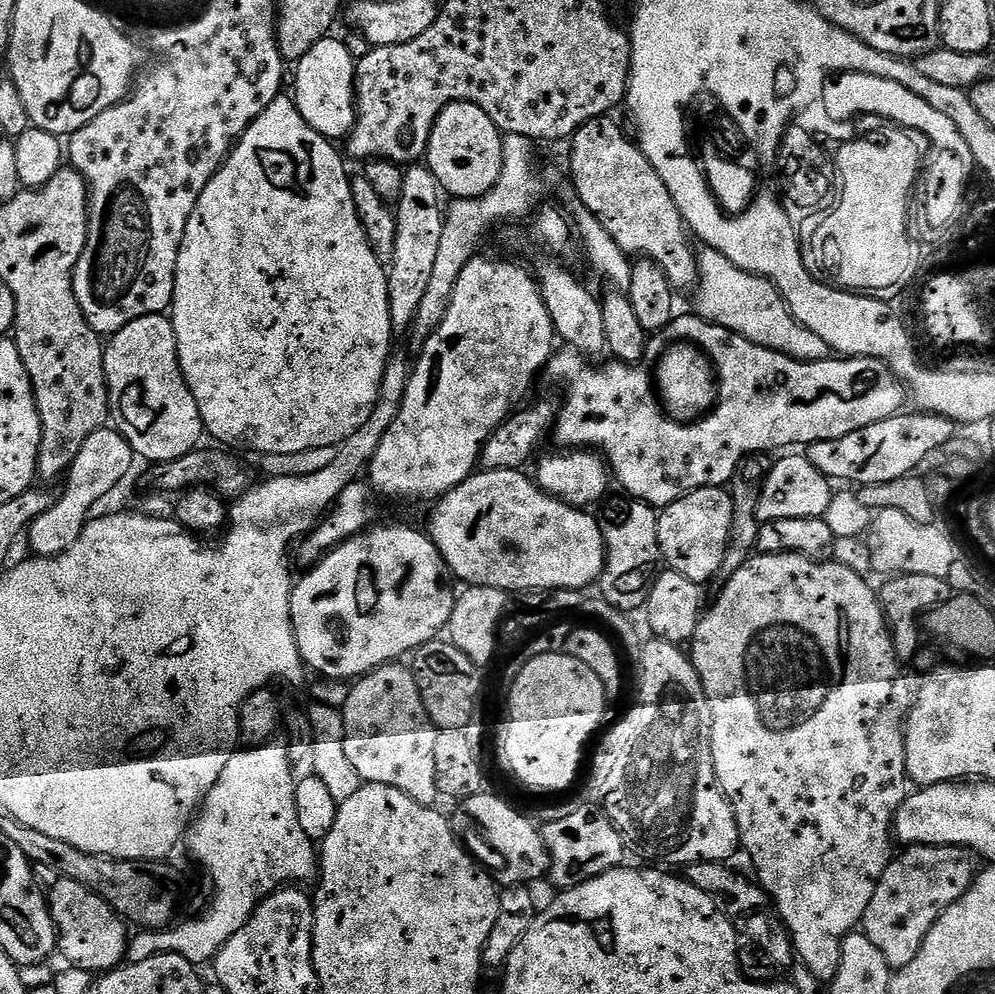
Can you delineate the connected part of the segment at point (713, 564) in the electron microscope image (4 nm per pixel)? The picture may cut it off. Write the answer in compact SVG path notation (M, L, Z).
M699 488L693 492L687 492L659 513L656 525L663 563L671 571L690 578L696 584L707 585L707 580L710 578L712 580L717 575L719 567L722 566L730 538L731 518L732 502L729 493L724 488Z

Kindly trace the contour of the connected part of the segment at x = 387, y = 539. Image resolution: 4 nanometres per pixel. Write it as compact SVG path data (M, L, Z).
M384 524L381 528L377 526L369 527L352 540L347 540L345 544L340 544L333 548L323 560L315 566L309 567L304 577L297 579L292 585L292 597L290 598L290 618L292 619L292 629L296 645L300 651L305 665L312 668L317 673L317 677L333 682L355 682L362 676L368 675L375 668L382 668L386 664L399 661L400 656L407 657L415 653L416 649L424 644L429 644L431 640L437 639L447 629L448 619L452 616L452 611L456 605L457 593L452 592L453 581L450 579L448 563L442 558L438 546L434 546L432 539L428 537L427 531L411 528L408 524Z

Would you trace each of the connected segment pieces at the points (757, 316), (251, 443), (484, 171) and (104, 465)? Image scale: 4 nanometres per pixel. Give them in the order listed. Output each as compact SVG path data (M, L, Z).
M713 248L699 249L696 265L698 266L699 281L694 289L696 295L695 315L729 328L734 334L754 342L758 346L766 346L778 354L786 354L795 360L826 360L830 350L814 330L806 330L796 323L784 301L780 291L766 278L750 274Z
M282 94L282 95L281 95L281 96L279 96L279 97L278 97L278 99L277 99L277 100L275 100L275 101L274 101L274 102L270 102L270 106L266 106L266 110L262 110L262 114L261 114L261 115L260 115L260 116L259 116L259 117L258 117L258 118L257 118L257 120L255 120L255 121L254 121L254 122L253 122L253 124L251 124L251 126L250 126L250 127L248 127L248 128L247 128L247 129L246 129L246 130L245 130L245 131L244 131L244 135L243 135L243 136L241 136L241 137L240 137L240 139L239 139L239 140L237 140L237 141L235 141L235 144L234 144L234 147L233 147L233 149L232 149L232 151L231 151L231 152L229 152L229 153L228 153L228 159L227 159L227 160L225 160L225 161L224 161L224 163L223 163L223 164L221 164L221 165L220 165L220 169L218 169L218 171L217 171L217 172L216 172L216 177L215 177L215 178L213 178L213 180L211 180L211 182L210 182L210 183L208 183L208 185L207 185L207 186L206 186L206 190L202 190L202 194L201 194L201 195L200 195L200 197L199 197L199 198L198 198L198 206L194 206L194 214L190 214L190 222L186 222L186 234L185 234L185 235L184 235L184 237L183 237L183 238L182 238L182 246L181 246L181 247L180 247L180 253L179 253L179 254L178 254L178 266L177 266L177 267L176 267L176 281L175 281L175 282L174 282L174 298L173 298L173 299L172 299L172 306L171 306L171 309L170 309L170 319L171 319L171 322L172 322L172 325L173 325L173 326L174 326L174 334L175 334L175 335L176 335L176 345L177 345L177 346L178 346L178 358L179 358L179 359L180 359L180 369L181 369L181 370L182 370L182 374L183 374L183 375L184 375L184 377L185 377L185 378L186 378L186 382L187 382L187 383L188 383L188 385L189 385L189 386L190 386L190 394L194 394L194 402L198 402L198 414L199 414L199 415L200 415L200 417L201 417L201 418L202 418L202 422L203 422L203 423L204 423L204 430L205 430L205 433L207 433L207 435L208 435L208 436L209 436L209 437L210 437L210 436L211 436L211 435L212 435L212 436L213 436L213 438L214 438L214 439L216 439L216 440L221 440L221 442L222 442L222 443L224 443L224 444L221 444L221 445L224 445L224 446L227 446L227 447L228 447L228 448L229 448L229 449L232 449L232 450L240 450L240 449L236 449L236 448L249 448L249 450L250 450L250 451L252 451L252 452L256 452L256 453L255 453L255 454L302 454L302 450L318 450L318 446L339 446L339 445L341 445L341 444L343 444L343 443L344 443L344 441L346 441L346 440L348 440L348 439L349 439L349 438L350 438L350 437L351 437L351 436L352 436L352 435L354 435L354 433L356 433L356 431L358 431L358 429L359 429L359 428L361 428L361 427L362 427L362 426L366 426L366 422L367 422L367 421L368 421L368 419L369 419L369 418L370 418L370 410L374 410L374 402L378 402L378 390L379 390L379 389L380 389L380 387L381 387L381 386L382 386L382 374L383 374L383 373L384 373L384 371L385 371L385 370L386 370L386 366L387 366L387 365L388 365L388 357L389 357L389 356L391 356L391 355L392 355L392 353L393 353L393 351L394 351L394 345L392 345L392 339L394 339L394 333L393 333L393 330L392 330L392 323L391 323L391 322L390 322L390 298L389 298L389 297L388 297L388 274L387 274L387 271L386 271L386 268L385 268L385 265L383 265L383 264L380 264L380 263L379 263L379 262L378 262L378 258L374 258L374 250L370 250L370 242L369 242L369 241L368 241L368 239L367 239L367 238L366 238L366 230L365 230L365 229L364 229L364 227L363 227L363 226L362 226L362 222L361 222L361 221L360 221L360 219L359 219L359 218L358 218L358 210L354 210L354 194L353 194L353 193L352 193L352 176L351 176L351 175L350 175L350 172L347 172L347 170L346 170L346 169L344 169L344 160L345 160L345 157L344 157L344 156L343 156L343 155L342 155L342 152L341 152L341 156L342 156L342 157L340 157L340 152L339 152L339 150L338 150L338 149L336 149L336 148L339 148L339 147L337 147L337 145L336 145L336 144L335 144L335 143L333 143L333 141L331 141L331 140L327 140L327 139L326 139L326 138L325 138L325 137L324 137L324 136L323 136L323 135L322 135L322 134L318 134L318 133L317 133L317 132L316 132L316 131L314 131L314 129L312 129L312 127L310 127L310 125L309 125L309 124L308 124L308 123L307 123L307 122L305 122L305 121L304 121L304 119L303 119L303 118L302 118L302 114L301 114L301 113L300 113L300 111L298 111L298 110L297 110L297 108L296 108L296 102L295 102L295 99L293 99L293 97L292 97L292 96L291 96L291 95L288 95L288 94Z
M470 102L447 104L442 110L442 114L438 114L438 118L434 122L434 130L430 134L426 153L426 167L431 170L441 189L449 197L476 199L491 190L498 181L498 176L502 171L502 144L501 130L498 126L494 126L494 122L490 122L490 114L486 114L486 110L482 110Z
M105 426L94 430L86 442L82 442L82 450L78 450L78 458L70 465L58 502L46 510L26 529L26 541L38 556L61 556L82 534L84 525L93 515L92 507L99 500L104 500L124 479L132 468L134 453L130 442L115 427Z

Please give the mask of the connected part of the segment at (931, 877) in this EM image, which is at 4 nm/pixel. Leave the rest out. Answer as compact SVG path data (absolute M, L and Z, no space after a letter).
M912 846L904 853L897 855L888 865L888 869L882 874L878 886L874 890L874 898L870 898L870 906L866 910L862 921L862 931L865 936L878 946L878 954L886 958L889 968L895 970L905 968L910 962L914 962L914 954L922 946L926 934L938 922L938 918L950 905L958 902L968 893L972 887L974 871L972 872L973 857L963 848L926 848Z

